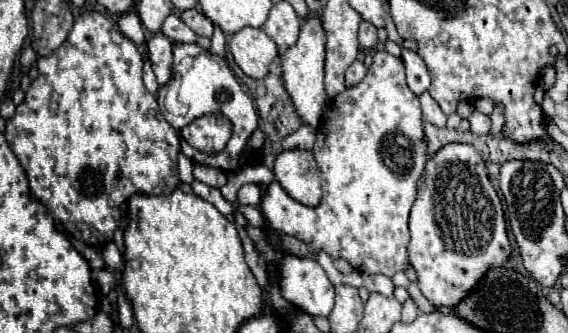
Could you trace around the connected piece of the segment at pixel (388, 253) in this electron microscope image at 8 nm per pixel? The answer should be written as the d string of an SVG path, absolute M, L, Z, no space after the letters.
M373 51L373 65L369 67L367 77L359 85L349 87L345 93L337 95L331 101L325 125L321 125L317 133L313 153L321 169L323 185L323 197L319 205L301 205L293 197L289 197L277 181L273 181L261 201L261 211L269 225L275 231L293 235L309 243L315 251L329 253L333 259L347 259L361 273L381 273L385 277L393 277L393 273L405 271L409 267L407 219L409 209L417 197L417 179L425 169L427 149L419 99L405 83L405 69L399 57L389 55L387 51Z

